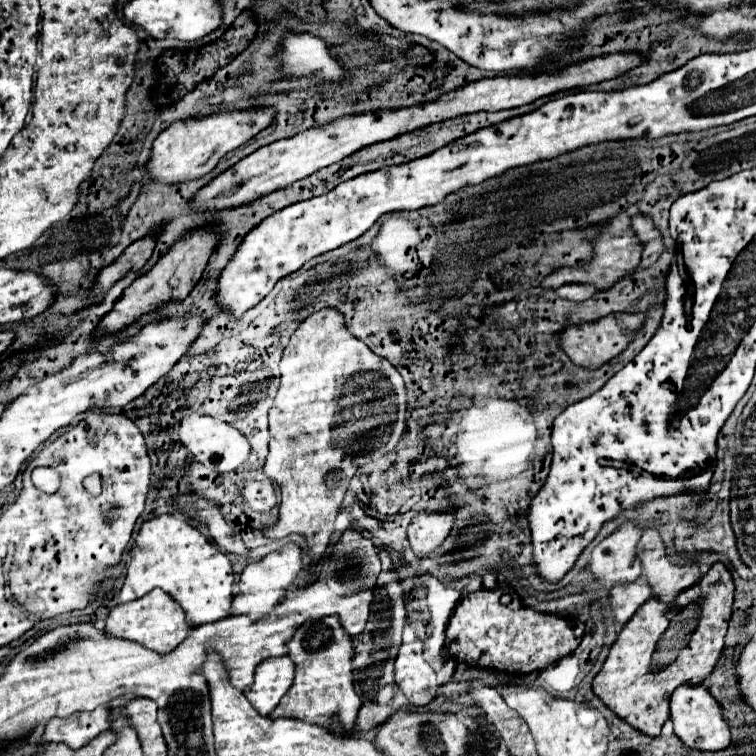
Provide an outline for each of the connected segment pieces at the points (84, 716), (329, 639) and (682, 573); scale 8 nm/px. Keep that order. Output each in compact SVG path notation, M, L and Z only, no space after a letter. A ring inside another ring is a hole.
M100 706L92 712L74 712L70 718L54 718L46 724L42 742L64 742L70 748L82 748L100 732L110 728L112 710Z
M324 616L318 620L304 622L294 638L288 642L288 656L296 666L294 682L280 704L274 708L270 718L300 718L310 724L318 724L330 728L330 718L338 716L344 730L352 730L360 698L354 692L352 682L352 658L354 658L354 642L340 624L338 616Z
M656 526L644 530L636 552L644 566L644 578L652 586L652 594L666 600L666 604L672 604L674 596L682 592L682 588L696 584L702 576L696 560L690 560L686 564L670 562L666 544L662 542Z

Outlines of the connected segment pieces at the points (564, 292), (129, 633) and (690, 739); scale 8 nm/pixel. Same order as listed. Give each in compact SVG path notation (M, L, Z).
M564 284L556 290L556 294L560 298L566 298L566 300L576 300L576 302L582 302L582 300L588 300L596 294L598 290L590 284Z
M154 588L152 592L148 592L146 596L142 596L138 600L114 606L108 614L104 630L116 638L128 638L128 640L140 642L142 646L146 646L150 650L170 652L188 636L188 630L192 630L192 626L188 624L186 614L182 612L182 606L178 602L174 602L174 598L170 598L170 594L162 592L160 588Z
M682 684L670 696L670 720L674 722L674 734L696 750L722 750L730 744L730 728L724 720L724 708L716 702L704 684Z

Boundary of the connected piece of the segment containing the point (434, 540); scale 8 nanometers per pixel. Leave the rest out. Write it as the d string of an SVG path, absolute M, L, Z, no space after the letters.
M422 512L418 514L410 528L408 528L408 540L412 550L420 550L422 556L430 554L432 550L438 550L442 542L448 538L452 530L452 516L444 512Z

